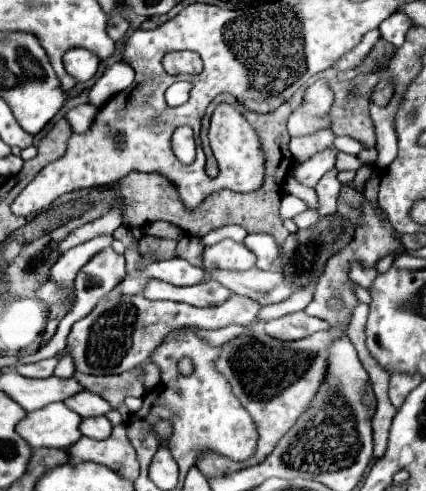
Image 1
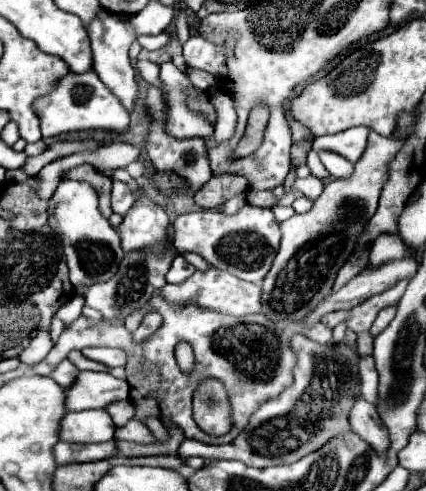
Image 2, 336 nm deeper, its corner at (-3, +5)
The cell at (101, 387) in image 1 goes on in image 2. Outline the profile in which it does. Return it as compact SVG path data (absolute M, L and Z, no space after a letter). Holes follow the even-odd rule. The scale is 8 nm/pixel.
M71 351L71 355L67 357L77 369L87 369L87 371L109 371L107 365L99 363L99 361L93 361L93 359L87 359L81 351Z

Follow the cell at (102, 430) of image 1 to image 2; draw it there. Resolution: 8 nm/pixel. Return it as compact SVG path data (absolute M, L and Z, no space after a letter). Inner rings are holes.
M131 419L127 425L117 427L115 429L115 439L137 441L137 443L151 443L151 441L155 441L155 437L149 433L149 429L141 421L137 421L137 419Z

